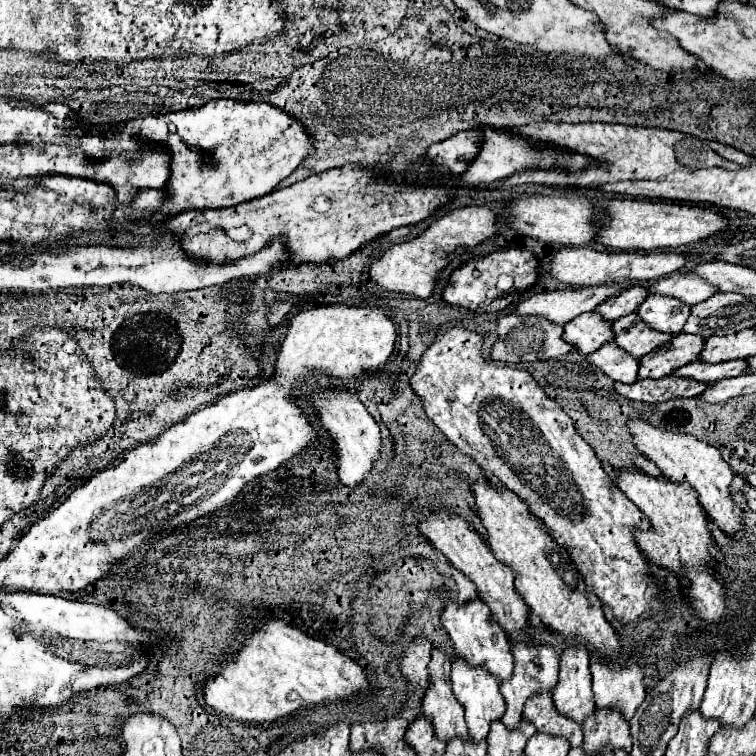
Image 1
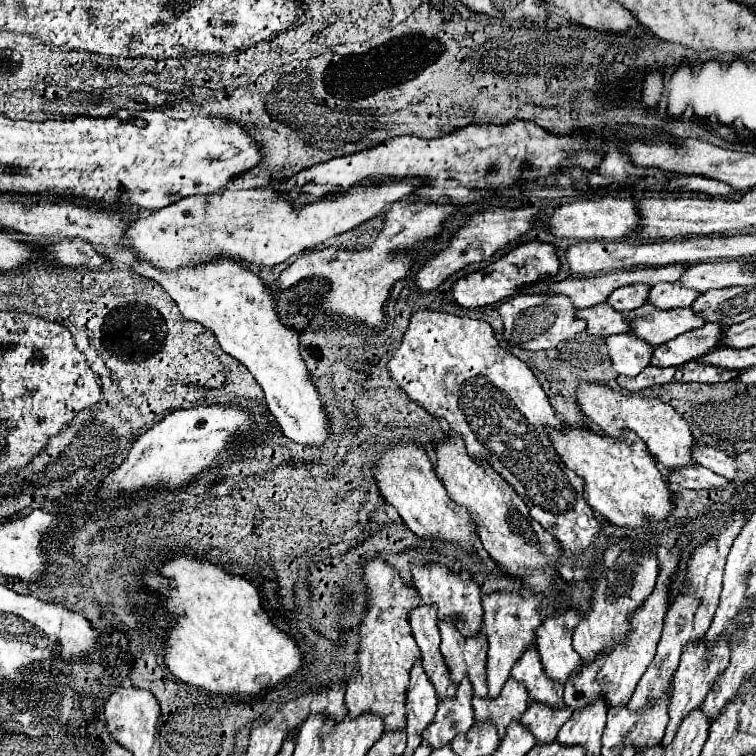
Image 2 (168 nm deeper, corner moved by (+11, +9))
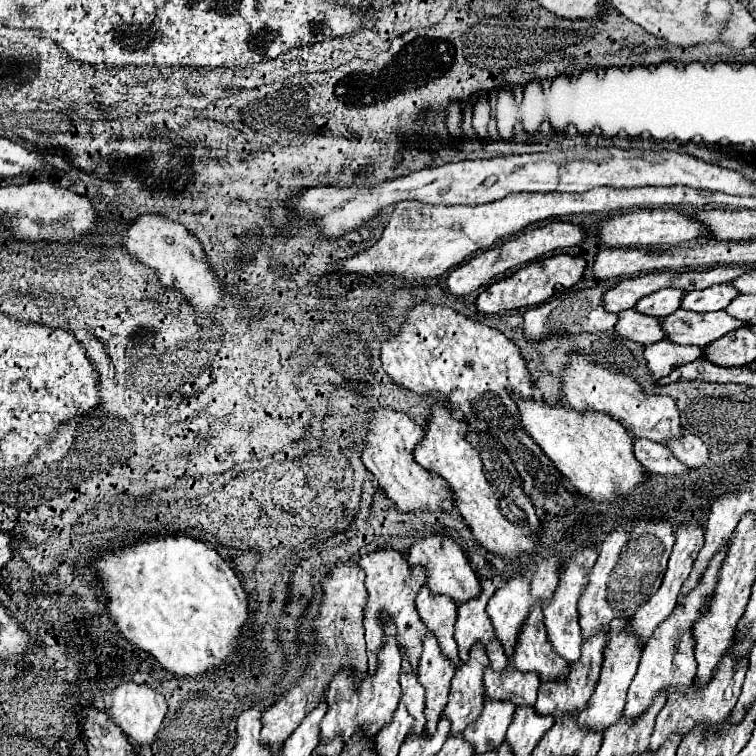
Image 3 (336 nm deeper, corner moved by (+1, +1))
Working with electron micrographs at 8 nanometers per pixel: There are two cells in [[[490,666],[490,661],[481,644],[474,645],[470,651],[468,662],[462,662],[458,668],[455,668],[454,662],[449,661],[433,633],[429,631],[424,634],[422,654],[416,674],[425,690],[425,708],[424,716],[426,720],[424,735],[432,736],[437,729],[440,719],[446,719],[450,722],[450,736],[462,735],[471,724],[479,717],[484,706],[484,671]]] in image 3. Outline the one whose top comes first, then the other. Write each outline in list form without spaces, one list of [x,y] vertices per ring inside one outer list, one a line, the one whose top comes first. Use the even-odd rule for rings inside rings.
[[[429,631],[424,634],[422,654],[415,672],[425,690],[424,735],[430,737],[435,733],[441,713],[447,706],[451,679],[457,668],[444,656],[434,634]]]
[[[474,645],[468,662],[462,662],[451,679],[447,706],[440,716],[450,722],[450,736],[462,735],[483,711],[483,677],[487,666],[490,661],[485,648]]]

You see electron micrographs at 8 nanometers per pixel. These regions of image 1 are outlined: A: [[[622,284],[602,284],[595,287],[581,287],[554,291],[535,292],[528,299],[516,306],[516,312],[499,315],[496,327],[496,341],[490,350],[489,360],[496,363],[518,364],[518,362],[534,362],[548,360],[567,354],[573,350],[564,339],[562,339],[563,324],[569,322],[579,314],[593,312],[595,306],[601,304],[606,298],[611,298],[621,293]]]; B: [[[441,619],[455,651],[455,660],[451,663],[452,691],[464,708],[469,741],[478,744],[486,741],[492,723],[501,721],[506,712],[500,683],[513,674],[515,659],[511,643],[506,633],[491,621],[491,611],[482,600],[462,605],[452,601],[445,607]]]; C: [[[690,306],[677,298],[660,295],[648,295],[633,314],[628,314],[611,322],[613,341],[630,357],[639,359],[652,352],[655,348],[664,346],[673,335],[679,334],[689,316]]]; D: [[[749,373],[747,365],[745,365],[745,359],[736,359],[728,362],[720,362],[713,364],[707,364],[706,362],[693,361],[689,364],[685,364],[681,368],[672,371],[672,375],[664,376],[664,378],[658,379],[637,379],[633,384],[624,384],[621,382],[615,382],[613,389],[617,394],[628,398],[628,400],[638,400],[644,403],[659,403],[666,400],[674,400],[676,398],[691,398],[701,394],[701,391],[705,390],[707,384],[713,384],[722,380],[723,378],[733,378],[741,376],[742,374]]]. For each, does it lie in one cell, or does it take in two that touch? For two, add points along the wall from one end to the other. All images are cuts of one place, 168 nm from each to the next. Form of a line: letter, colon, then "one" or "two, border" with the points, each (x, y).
A: two, border (515, 313), (521, 316), (529, 314), (538, 315), (562, 325)
B: two, border (455, 655), (459, 655), (470, 666), (483, 667), (499, 683)
C: two, border (634, 312), (651, 329), (672, 335)
D: two, border (672, 376), (691, 377), (706, 384)

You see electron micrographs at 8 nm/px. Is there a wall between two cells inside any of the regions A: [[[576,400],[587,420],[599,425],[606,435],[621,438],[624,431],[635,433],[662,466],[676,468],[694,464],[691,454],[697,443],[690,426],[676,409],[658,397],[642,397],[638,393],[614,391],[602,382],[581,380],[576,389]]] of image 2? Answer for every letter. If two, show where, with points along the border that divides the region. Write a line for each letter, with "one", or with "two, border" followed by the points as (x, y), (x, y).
A: one

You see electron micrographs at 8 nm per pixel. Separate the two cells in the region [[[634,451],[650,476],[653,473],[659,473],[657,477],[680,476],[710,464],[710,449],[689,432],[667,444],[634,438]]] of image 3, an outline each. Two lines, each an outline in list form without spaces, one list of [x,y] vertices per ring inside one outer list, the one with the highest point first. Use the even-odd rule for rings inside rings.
[[[683,432],[679,440],[668,442],[666,447],[680,463],[692,470],[706,468],[710,464],[710,449],[695,434]]]
[[[634,438],[635,457],[641,461],[650,476],[680,476],[689,473],[692,468],[680,463],[670,452],[666,444],[659,444],[642,438]]]

